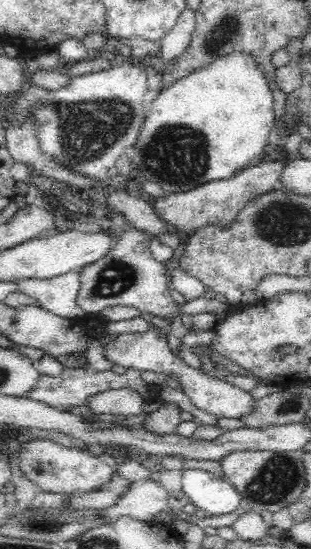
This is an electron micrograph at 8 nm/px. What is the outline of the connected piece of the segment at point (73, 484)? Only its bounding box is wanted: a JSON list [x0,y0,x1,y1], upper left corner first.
[18,440,115,494]

